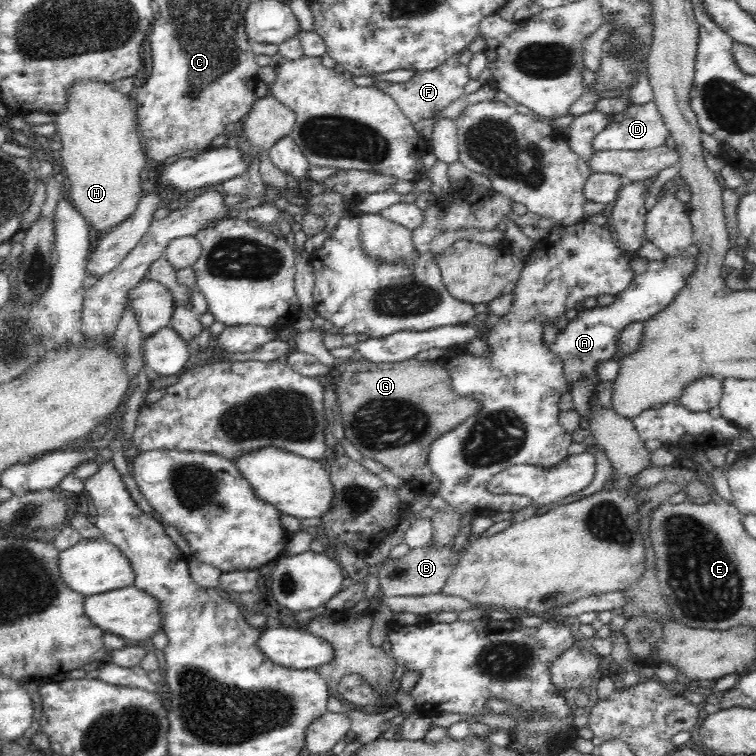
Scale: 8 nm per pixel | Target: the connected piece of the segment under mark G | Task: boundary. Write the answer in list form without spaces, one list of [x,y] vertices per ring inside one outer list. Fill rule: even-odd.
[[[357,358],[350,362],[342,362],[329,373],[336,385],[340,420],[344,428],[344,437],[350,442],[350,447],[356,449],[358,455],[373,458],[404,481],[416,493],[435,494],[440,481],[432,473],[428,465],[429,446],[442,434],[456,428],[468,416],[472,417],[482,410],[482,402],[470,399],[470,396],[458,395],[452,392],[450,382],[453,376],[447,368],[436,361],[420,362],[410,358],[403,362],[374,363],[370,360]]]

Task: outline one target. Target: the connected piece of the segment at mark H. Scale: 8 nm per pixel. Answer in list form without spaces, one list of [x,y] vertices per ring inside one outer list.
[[[80,82],[70,90],[70,102],[62,112],[55,113],[53,123],[56,126],[55,138],[62,143],[60,156],[64,182],[70,186],[76,210],[88,220],[88,224],[92,224],[94,230],[116,228],[137,209],[140,196],[145,192],[140,184],[140,172],[149,160],[141,144],[136,109],[130,98],[114,89],[112,83]]]

